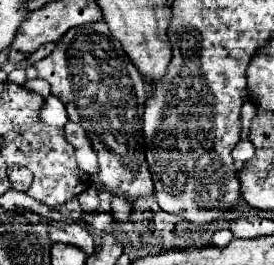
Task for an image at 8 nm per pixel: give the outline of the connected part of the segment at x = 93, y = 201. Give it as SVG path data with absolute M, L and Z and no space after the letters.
M89 187L87 191L83 191L79 195L79 199L81 199L81 209L85 213L95 213L97 211L97 207L99 207L99 195L97 195L97 191L93 187Z

